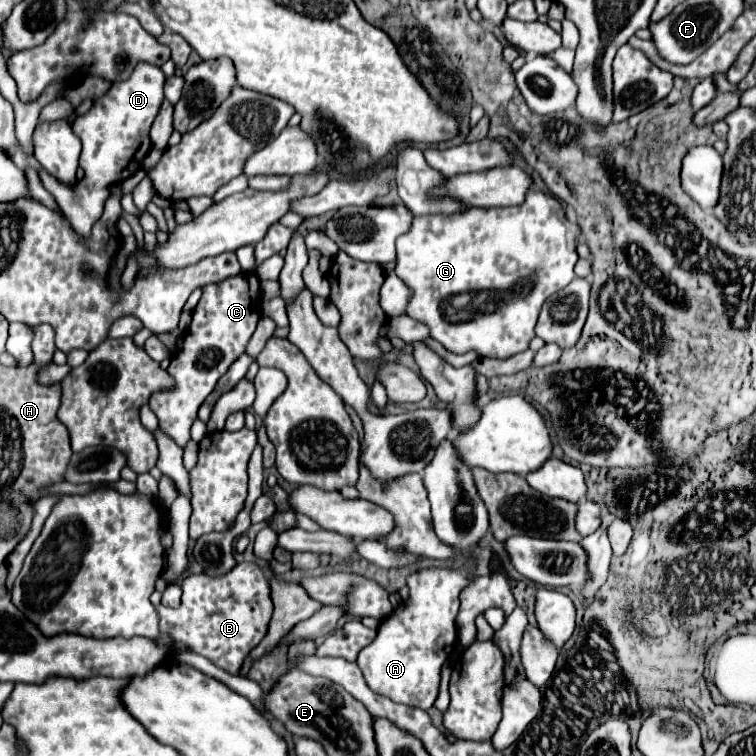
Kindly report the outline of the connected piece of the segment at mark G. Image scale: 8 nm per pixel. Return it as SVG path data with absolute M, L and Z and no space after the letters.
M531 188L523 200L523 204L519 206L507 206L507 208L469 208L467 212L459 212L459 214L429 214L429 216L415 216L413 224L409 228L407 234L403 234L397 240L397 266L395 272L397 276L405 282L405 286L411 290L411 298L409 298L409 306L407 306L407 314L429 326L431 330L431 338L439 340L445 348L451 348L451 352L469 352L469 350L477 350L479 356L483 358L509 358L517 352L523 352L529 348L529 342L535 336L535 322L539 316L539 310L543 306L543 302L557 290L565 288L573 278L573 266L577 262L577 236L581 234L579 226L569 222L565 218L565 210L559 202L541 202L541 192L535 192L535 188Z

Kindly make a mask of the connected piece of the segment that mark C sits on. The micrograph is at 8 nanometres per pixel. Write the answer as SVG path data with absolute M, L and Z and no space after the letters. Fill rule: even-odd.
M241 274L233 280L203 288L203 296L193 312L193 322L183 338L183 350L171 358L167 368L167 372L175 378L175 388L173 392L157 392L149 400L151 410L159 418L159 430L177 442L177 446L185 448L191 440L189 428L197 420L199 406L213 392L217 380L245 352L245 346L261 318L259 302L259 280L255 274Z

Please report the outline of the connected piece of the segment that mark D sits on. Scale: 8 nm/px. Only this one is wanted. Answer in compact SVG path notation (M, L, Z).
M139 62L133 74L123 82L113 82L111 88L93 100L93 106L89 112L77 116L73 122L73 132L79 136L82 144L82 152L91 152L91 160L87 160L87 170L81 180L75 184L63 184L47 172L39 172L45 188L53 194L57 200L61 212L67 216L75 232L89 236L93 224L101 216L101 208L105 206L105 200L109 196L107 186L113 182L121 182L129 176L133 176L143 166L143 158L151 150L149 130L159 114L159 108L163 104L163 72L159 66Z

